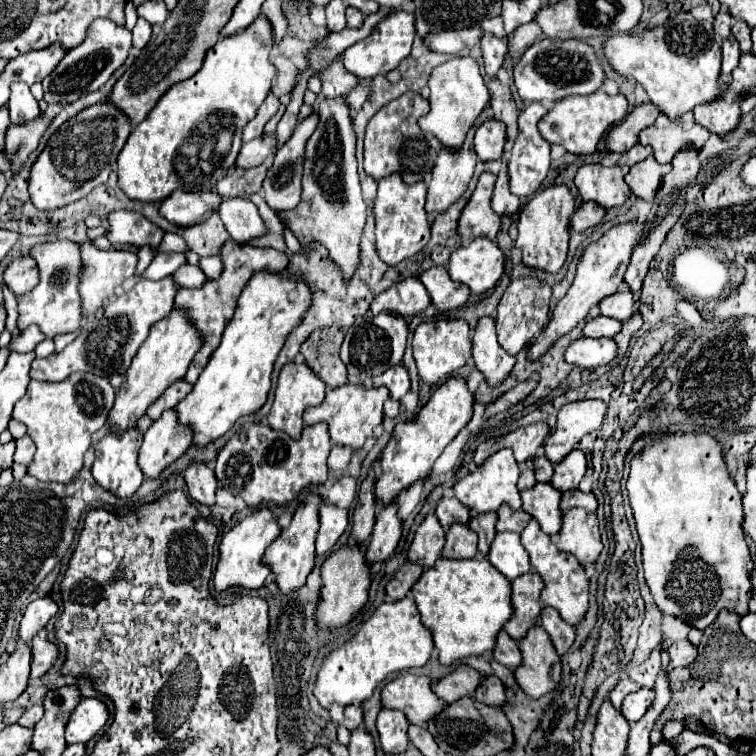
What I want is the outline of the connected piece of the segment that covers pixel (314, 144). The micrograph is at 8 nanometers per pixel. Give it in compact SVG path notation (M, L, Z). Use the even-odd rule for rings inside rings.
M320 100L320 124L310 136L304 154L302 200L282 218L302 246L320 242L332 262L340 268L344 280L350 280L360 264L360 240L366 226L366 202L356 172L356 136L352 130L350 110L344 100Z

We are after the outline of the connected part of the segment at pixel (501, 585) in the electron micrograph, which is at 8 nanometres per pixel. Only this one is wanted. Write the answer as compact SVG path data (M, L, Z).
M438 558L432 568L424 570L412 594L444 666L462 664L466 658L492 652L498 634L512 618L512 584L486 558Z

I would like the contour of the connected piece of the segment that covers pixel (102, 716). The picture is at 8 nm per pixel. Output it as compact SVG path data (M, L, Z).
M84 698L72 712L66 724L66 742L88 742L92 740L108 722L110 712L106 702L100 698Z

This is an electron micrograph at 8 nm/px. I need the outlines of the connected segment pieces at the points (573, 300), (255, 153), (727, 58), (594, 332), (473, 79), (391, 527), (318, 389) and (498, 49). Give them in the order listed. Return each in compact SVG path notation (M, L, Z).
M630 222L630 224L618 224L614 228L610 228L598 242L590 244L580 262L578 262L578 270L576 270L576 278L574 278L574 284L570 286L568 294L556 304L554 308L554 314L550 318L550 322L540 330L540 334L532 340L532 344L526 348L526 358L530 362L538 360L540 356L544 356L562 336L570 334L572 328L576 328L576 324L580 320L584 320L590 312L590 308L598 306L600 300L604 300L606 296L618 292L618 286L620 282L624 280L624 272L626 272L626 266L628 266L628 260L630 260L630 254L632 254L632 248L636 246L636 242L640 240L640 236L644 234L648 226L644 222Z
M272 134L270 136L260 136L260 138L252 140L252 142L242 144L240 154L238 154L236 162L234 162L234 168L242 168L242 170L244 168L256 168L256 166L260 166L264 162L266 156L270 156L274 152L276 152L276 144L272 140Z
M734 36L726 38L722 44L722 74L720 74L720 80L724 84L728 84L732 80L732 70L738 64L738 56L740 56L738 42L734 40Z
M598 316L598 318L590 320L584 326L584 336L588 336L588 338L604 338L604 336L610 336L610 338L614 338L620 330L622 330L622 322L612 320L612 318L606 318L606 316Z
M452 58L434 68L428 88L430 88L428 96L430 112L422 116L418 124L420 128L424 128L424 132L434 134L440 140L442 148L458 152L466 140L466 134L474 128L478 116L482 114L482 110L488 106L490 100L488 88L484 86L484 80L478 72L478 64L472 58Z
M398 502L388 508L382 508L376 518L376 524L374 524L372 536L368 540L368 548L366 548L366 562L370 566L384 562L396 550L396 546L400 542L402 524L400 524L396 512L398 512Z
M288 362L280 370L278 386L274 390L274 404L272 404L272 410L268 414L270 428L282 430L290 438L298 440L300 434L302 434L302 428L304 428L304 422L302 422L304 410L310 408L310 406L318 406L324 400L324 394L326 394L326 384L310 368L306 368L306 364L292 364L292 362Z
M484 34L482 40L482 56L484 56L484 66L486 66L486 74L490 78L496 76L496 72L504 66L504 58L508 52L508 40L506 38L496 38L492 34Z

